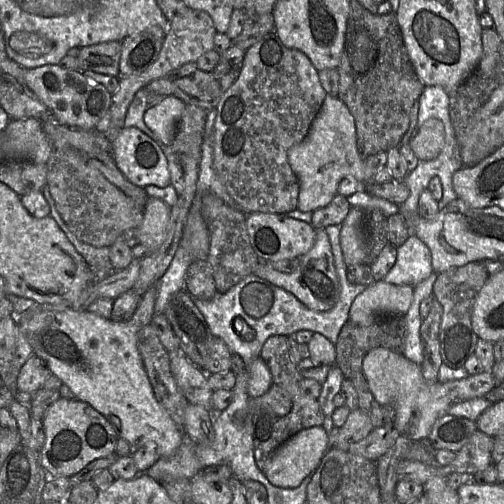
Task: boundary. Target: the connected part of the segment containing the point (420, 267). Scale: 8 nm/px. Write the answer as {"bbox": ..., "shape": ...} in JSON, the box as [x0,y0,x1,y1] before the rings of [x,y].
{"bbox":[383,234,433,286],"shape":[[[411,234],[397,248],[396,262],[383,280],[390,284],[416,286],[433,272],[430,249],[421,239]]]}

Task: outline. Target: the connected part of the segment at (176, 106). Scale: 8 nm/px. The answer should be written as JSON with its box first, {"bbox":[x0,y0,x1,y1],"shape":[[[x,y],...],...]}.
{"bbox":[144,95,185,146],"shape":[[[170,95],[154,107],[148,109],[144,115],[146,126],[153,131],[161,143],[171,146],[181,119],[185,103]]]}

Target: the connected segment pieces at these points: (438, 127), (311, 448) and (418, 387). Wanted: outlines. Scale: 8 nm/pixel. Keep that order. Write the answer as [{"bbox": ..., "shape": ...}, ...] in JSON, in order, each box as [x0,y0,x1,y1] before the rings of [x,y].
[{"bbox":[408,118,445,161],"shape":[[[430,118],[421,126],[417,136],[408,142],[410,148],[419,160],[429,161],[436,158],[445,143],[443,123],[436,118]]]},{"bbox":[264,426,329,488],"shape":[[[315,426],[299,431],[283,442],[273,453],[264,475],[275,486],[296,488],[318,467],[327,450],[329,435],[323,426]]]},{"bbox":[362,347,495,441],"shape":[[[384,347],[367,352],[362,367],[376,401],[394,410],[393,426],[412,441],[427,440],[435,421],[445,415],[456,402],[485,397],[495,387],[490,371],[445,383],[427,382],[419,364],[407,359],[402,352]]]}]

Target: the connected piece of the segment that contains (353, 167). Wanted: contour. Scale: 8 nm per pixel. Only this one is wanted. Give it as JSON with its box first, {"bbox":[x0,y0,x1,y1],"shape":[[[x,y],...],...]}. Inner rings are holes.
{"bbox":[287,95,387,212],"shape":[[[326,95],[307,135],[288,150],[287,158],[299,182],[297,209],[313,212],[331,202],[344,178],[354,177],[360,184],[372,182],[376,172],[386,166],[387,152],[364,157],[357,148],[355,121],[349,109],[338,97]]]}

